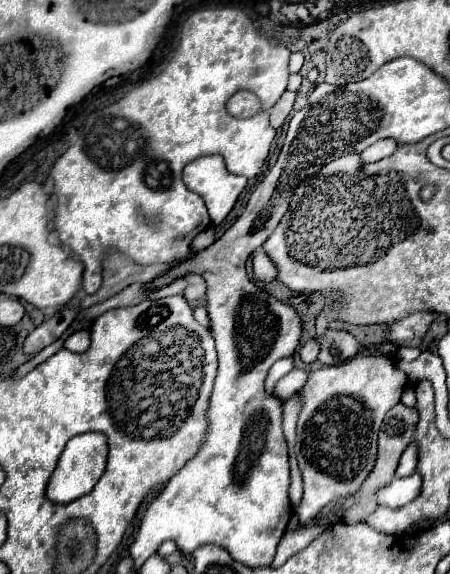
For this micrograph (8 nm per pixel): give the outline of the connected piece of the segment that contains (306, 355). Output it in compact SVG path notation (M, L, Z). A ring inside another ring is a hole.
M315 340L305 342L305 344L303 344L303 350L301 350L301 360L303 360L305 364L313 364L313 362L317 360L317 356L319 356L319 350L321 350L321 346L319 346Z

